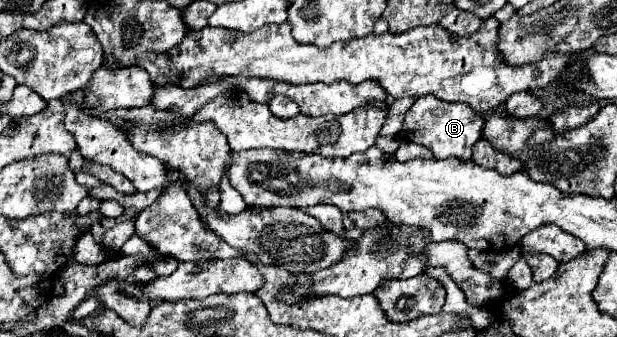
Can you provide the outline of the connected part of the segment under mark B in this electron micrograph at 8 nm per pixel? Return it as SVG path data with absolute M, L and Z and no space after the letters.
M423 96L423 98L415 100L411 110L407 110L407 116L403 122L403 132L407 134L407 138L411 142L431 148L435 158L457 156L461 160L469 160L473 144L481 138L483 122L485 122L483 116L477 114L469 104L451 104L451 102L443 102L435 96Z

